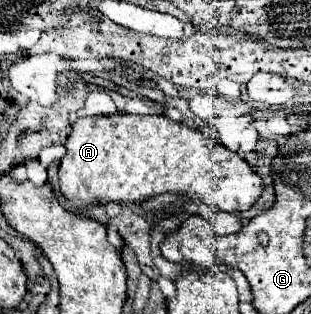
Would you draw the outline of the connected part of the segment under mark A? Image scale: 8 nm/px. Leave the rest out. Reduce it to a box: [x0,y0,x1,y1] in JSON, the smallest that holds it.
[59,114,263,214]

